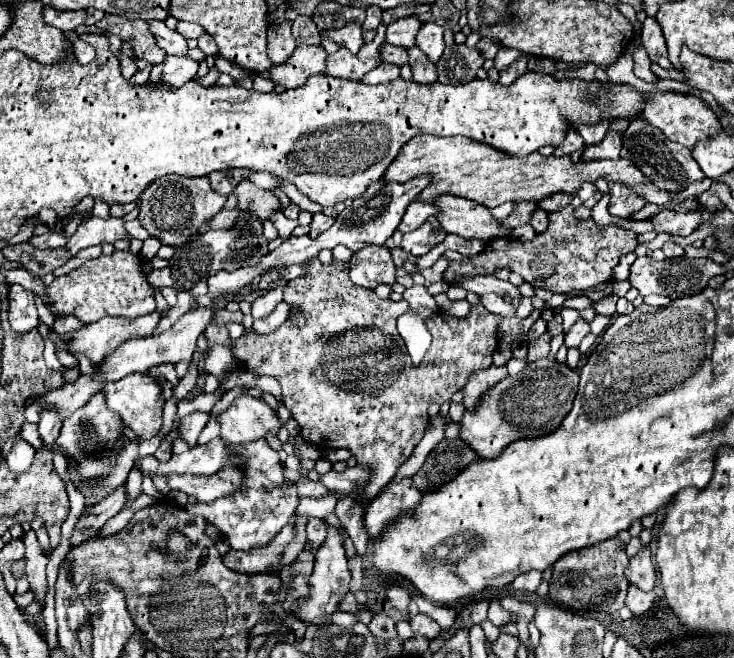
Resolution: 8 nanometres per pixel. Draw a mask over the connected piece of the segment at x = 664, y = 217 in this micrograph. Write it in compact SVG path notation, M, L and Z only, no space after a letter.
M665 209L665 211L657 213L657 215L653 215L651 223L653 223L655 233L671 233L671 235L687 237L697 229L699 219L701 219L701 215L695 213L695 211L681 213L681 211Z

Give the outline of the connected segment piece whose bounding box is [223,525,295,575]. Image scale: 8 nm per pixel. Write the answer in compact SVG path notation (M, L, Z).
M287 525L287 527L283 527L283 531L279 531L279 535L275 535L263 547L255 547L253 551L229 549L223 555L223 563L225 563L225 567L229 567L231 571L237 571L237 573L247 573L247 575L255 575L261 571L267 573L271 569L271 565L277 563L277 557L283 553L285 545L289 545L293 537L295 537L295 529L293 529L293 525Z

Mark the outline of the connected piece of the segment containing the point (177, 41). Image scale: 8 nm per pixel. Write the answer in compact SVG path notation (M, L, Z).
M147 21L149 31L153 33L157 45L167 53L167 55L185 55L187 53L187 43L185 37L177 31L171 31L165 21Z

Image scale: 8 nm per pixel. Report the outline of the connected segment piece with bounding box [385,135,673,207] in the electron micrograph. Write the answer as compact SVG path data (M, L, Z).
M415 135L415 139L407 141L395 161L385 171L387 181L409 181L417 175L433 175L429 187L419 195L419 201L433 203L435 195L451 193L471 201L477 201L485 207L497 207L505 201L539 201L551 193L571 193L575 195L583 183L595 183L597 179L607 179L615 183L623 183L631 187L637 195L641 195L647 203L655 203L661 207L671 207L673 197L669 191L655 187L629 159L603 159L603 161L579 161L573 163L569 155L563 157L543 157L539 153L531 153L527 157L507 155L487 143L473 141L469 137L435 137L435 135Z

